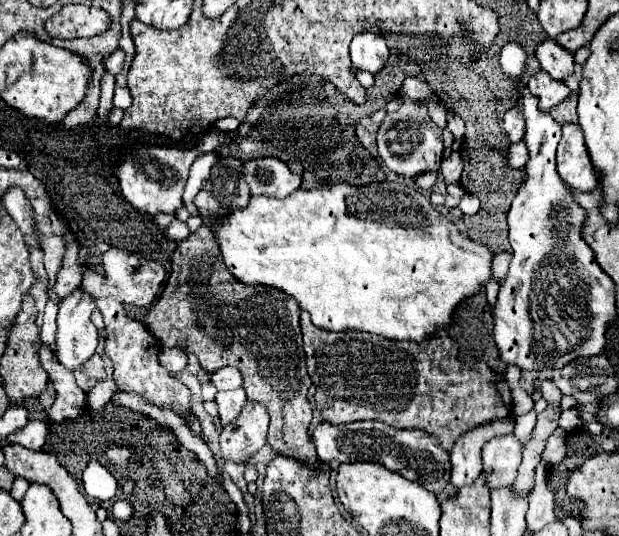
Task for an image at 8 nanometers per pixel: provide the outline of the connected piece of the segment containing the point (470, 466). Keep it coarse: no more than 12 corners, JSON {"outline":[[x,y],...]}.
{"outline":[[514,418],[462,434],[450,450],[452,486],[480,476],[482,446],[514,430]]}

